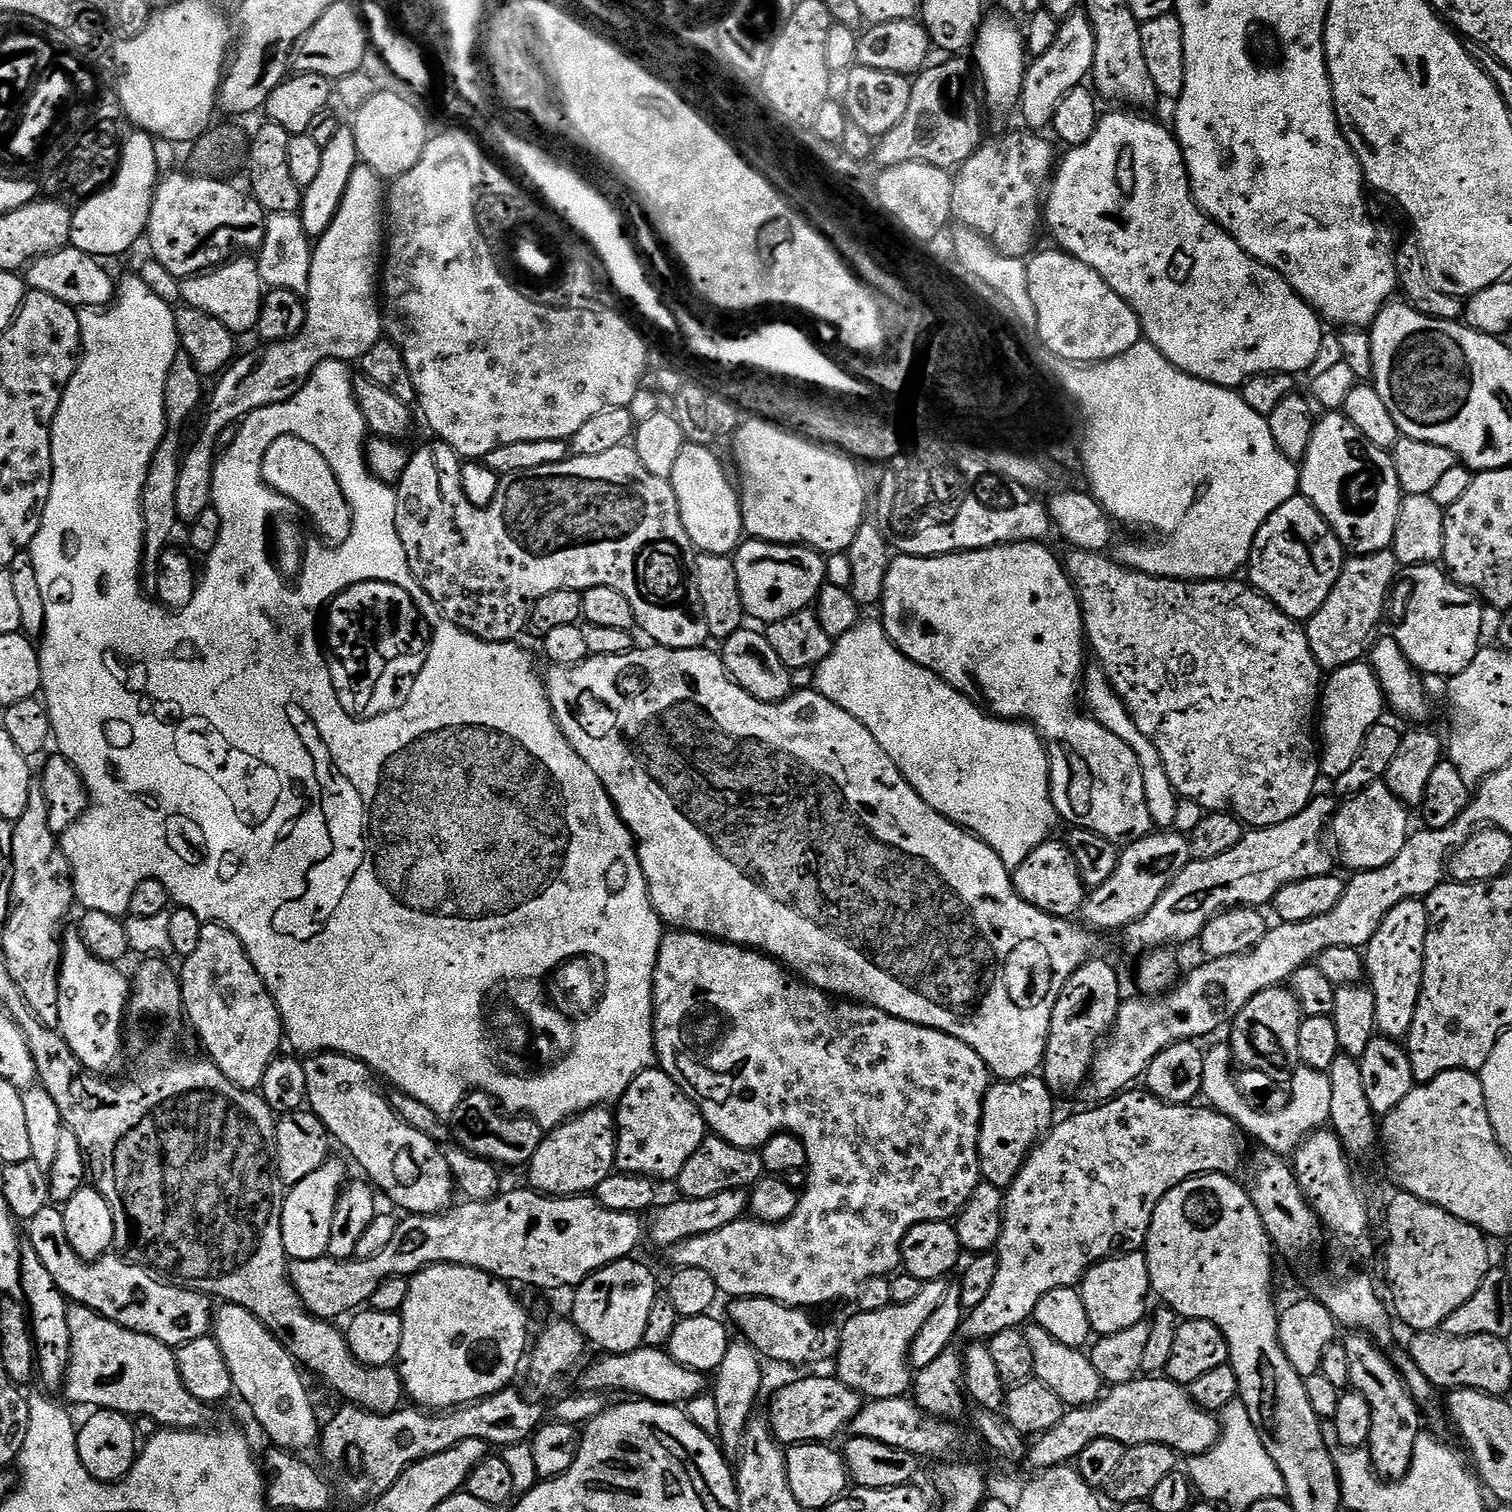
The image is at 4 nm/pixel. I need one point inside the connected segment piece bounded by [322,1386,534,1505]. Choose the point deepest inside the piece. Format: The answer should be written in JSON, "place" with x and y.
{"place":[369,1451]}

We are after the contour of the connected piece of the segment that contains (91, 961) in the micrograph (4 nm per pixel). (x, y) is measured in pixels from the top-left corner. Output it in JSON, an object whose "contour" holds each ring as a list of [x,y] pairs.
{"contour":[[[79,931],[62,940],[60,953],[60,985],[58,986],[59,1033],[84,1063],[89,1072],[107,1073],[107,1068],[120,1056],[125,1047],[124,1021],[130,995],[129,977],[120,973],[114,964],[107,964],[88,949]]]}

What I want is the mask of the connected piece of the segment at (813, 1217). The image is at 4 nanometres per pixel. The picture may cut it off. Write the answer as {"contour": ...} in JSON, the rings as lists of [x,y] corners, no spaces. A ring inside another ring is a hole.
{"contour":[[[672,930],[660,942],[656,959],[656,973],[652,983],[654,1001],[654,1027],[656,1030],[656,1059],[674,1082],[704,1115],[705,1125],[715,1135],[739,1148],[763,1149],[764,1143],[780,1132],[791,1132],[806,1146],[808,1155],[808,1193],[800,1196],[796,1212],[780,1224],[766,1224],[755,1218],[745,1218],[722,1230],[710,1234],[692,1236],[678,1242],[670,1250],[673,1269],[701,1268],[714,1278],[721,1293],[728,1298],[761,1296],[788,1304],[791,1308],[816,1310],[819,1304],[832,1304],[835,1300],[859,1301],[860,1291],[870,1278],[891,1277],[901,1267],[900,1243],[914,1226],[931,1220],[951,1221],[959,1216],[974,1190],[982,1182],[978,1138],[982,1126],[984,1095],[990,1087],[990,1073],[986,1062],[966,1042],[946,1034],[942,1030],[927,1028],[902,1018],[894,1018],[882,1010],[863,1002],[837,998],[793,974],[783,964],[760,950],[729,944],[698,932]]]}

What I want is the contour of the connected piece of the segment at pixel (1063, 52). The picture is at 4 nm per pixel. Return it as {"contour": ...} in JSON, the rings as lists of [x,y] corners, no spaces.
{"contour":[[[1083,11],[1075,12],[1061,23],[1058,39],[1046,54],[1035,57],[1024,73],[1023,94],[1020,96],[1019,111],[1024,111],[1024,120],[1029,129],[1044,130],[1058,114],[1058,106],[1070,94],[1070,90],[1081,87],[1091,77],[1094,66],[1096,42],[1094,26]]]}

